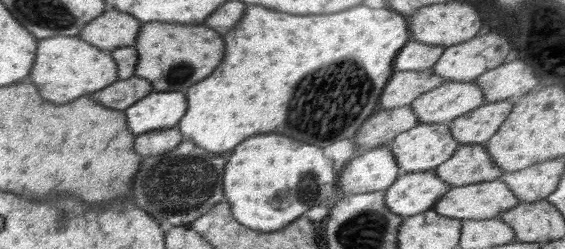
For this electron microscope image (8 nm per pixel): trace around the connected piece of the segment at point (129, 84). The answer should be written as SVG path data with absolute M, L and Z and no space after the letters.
M135 74L128 80L118 80L112 86L94 92L92 98L100 100L104 106L116 108L116 110L126 110L128 106L132 106L136 100L148 96L152 92L152 86L148 84L148 80L142 80Z

